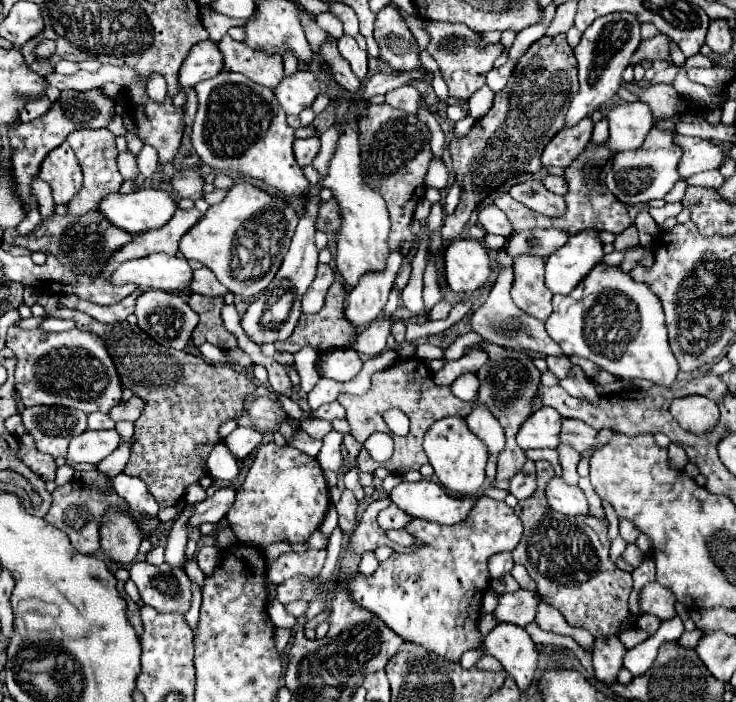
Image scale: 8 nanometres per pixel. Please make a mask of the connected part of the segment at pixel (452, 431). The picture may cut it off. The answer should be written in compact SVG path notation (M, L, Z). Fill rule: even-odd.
M448 416L448 418L434 422L430 432L426 434L424 450L428 454L430 464L434 466L434 472L438 476L440 484L444 488L448 488L450 492L468 496L468 494L476 494L480 490L480 486L484 484L484 478L486 478L484 468L488 462L488 448L474 432L470 432L464 418Z

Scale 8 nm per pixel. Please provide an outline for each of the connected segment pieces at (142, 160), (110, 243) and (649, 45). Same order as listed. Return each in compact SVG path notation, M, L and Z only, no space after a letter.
M144 144L142 152L138 154L138 168L140 168L140 174L144 174L146 178L152 178L152 174L156 172L156 166L158 166L158 158L156 158L156 152L152 146Z
M90 210L84 216L52 216L50 220L42 220L42 224L30 236L16 236L16 244L24 246L32 252L54 254L58 256L60 264L66 264L74 274L88 274L98 276L104 264L112 258L116 250L126 246L132 240L132 234L116 228L106 216L98 210Z
M658 34L650 40L642 40L634 56L630 58L630 66L636 66L644 60L666 60L670 56L670 38Z

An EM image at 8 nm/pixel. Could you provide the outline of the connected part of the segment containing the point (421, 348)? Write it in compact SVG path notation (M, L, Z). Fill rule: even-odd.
M422 344L419 345L416 349L416 355L418 358L420 357L435 357L436 359L443 358L443 351L440 348L430 345L430 344Z

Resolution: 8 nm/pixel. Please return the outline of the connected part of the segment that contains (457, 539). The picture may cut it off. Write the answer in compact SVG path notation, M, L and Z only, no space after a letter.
M486 496L476 500L470 516L454 526L444 526L428 520L412 520L406 530L414 536L414 542L420 546L418 552L400 554L394 552L386 562L380 562L374 576L354 576L348 580L346 588L352 594L354 602L362 604L362 608L370 608L376 616L380 616L388 628L392 628L398 636L410 642L418 642L432 652L438 652L446 660L458 662L466 650L478 648L482 644L482 634L478 632L480 622L480 606L482 596L490 586L488 558L496 552L514 550L522 538L522 522L514 514L514 510L506 502L496 502Z

